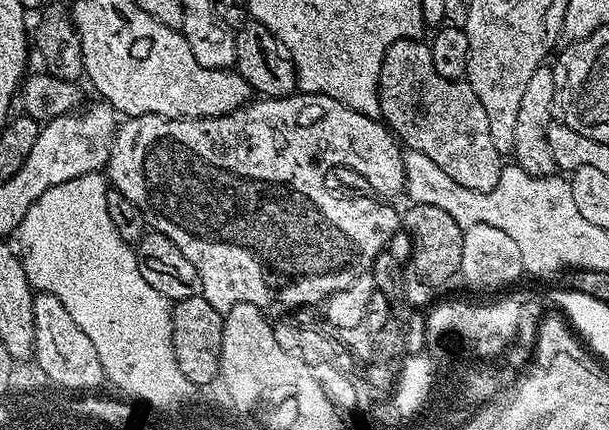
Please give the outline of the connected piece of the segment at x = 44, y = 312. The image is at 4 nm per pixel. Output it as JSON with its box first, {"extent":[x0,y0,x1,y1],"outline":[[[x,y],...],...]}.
{"extent":[32,293,106,392],"outline":[[[35,293],[32,304],[32,316],[36,320],[36,336],[34,347],[38,350],[38,357],[42,366],[46,367],[50,375],[66,386],[74,386],[78,392],[97,391],[98,385],[106,382],[106,373],[100,364],[100,356],[96,356],[96,347],[88,336],[84,336],[84,328],[72,320],[72,315],[56,296]]]}

